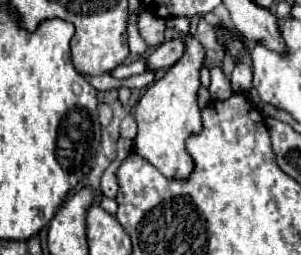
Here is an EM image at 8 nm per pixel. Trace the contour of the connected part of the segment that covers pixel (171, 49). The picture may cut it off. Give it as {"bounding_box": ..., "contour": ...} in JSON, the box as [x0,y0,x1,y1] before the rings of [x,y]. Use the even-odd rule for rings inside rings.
{"bounding_box":[148,37,186,71],"contour":[[[186,37],[166,41],[148,57],[148,69],[156,71],[162,67],[172,67],[176,61],[182,59],[184,51],[186,51]]]}

